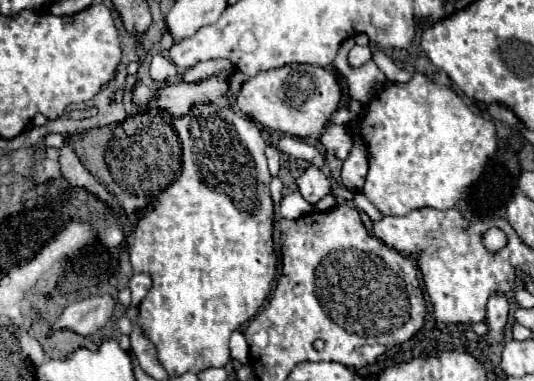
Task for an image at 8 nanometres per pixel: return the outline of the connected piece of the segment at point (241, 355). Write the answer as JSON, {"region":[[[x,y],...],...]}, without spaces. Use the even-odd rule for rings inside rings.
{"region":[[[240,331],[232,333],[232,337],[230,337],[230,349],[232,349],[232,359],[240,361],[242,365],[246,365],[250,361],[248,359],[248,343],[246,343],[246,337]]]}

